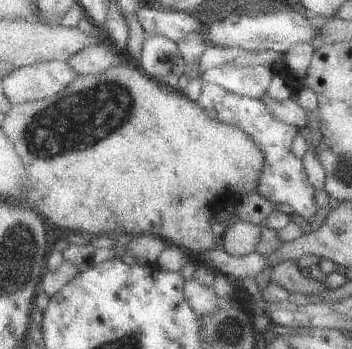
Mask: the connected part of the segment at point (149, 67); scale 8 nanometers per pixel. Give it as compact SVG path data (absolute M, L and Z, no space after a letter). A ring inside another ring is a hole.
M147 31L138 67L150 77L176 89L186 68L179 52L176 41L158 32Z

